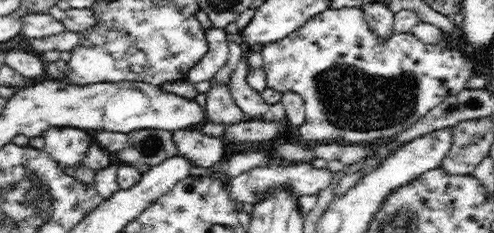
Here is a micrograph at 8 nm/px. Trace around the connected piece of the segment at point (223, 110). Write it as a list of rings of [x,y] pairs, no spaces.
[[[213,84],[210,89],[205,92],[207,94],[206,107],[207,114],[209,114],[209,119],[213,123],[223,123],[226,126],[235,125],[237,123],[243,123],[245,121],[251,121],[251,116],[247,116],[241,108],[235,104],[233,96],[231,96],[230,89],[225,84]]]

